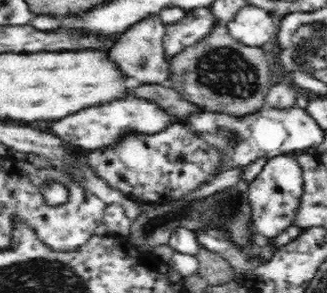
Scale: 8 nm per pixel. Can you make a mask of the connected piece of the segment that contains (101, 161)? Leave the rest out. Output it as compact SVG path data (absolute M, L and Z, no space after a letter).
M172 123L154 134L126 134L118 145L100 151L90 151L87 155L88 166L94 168L98 177L108 186L118 189L135 202L150 202L160 205L168 201L179 200L202 183L208 183L214 178L213 172L220 164L220 155L202 139L189 132L179 123Z

